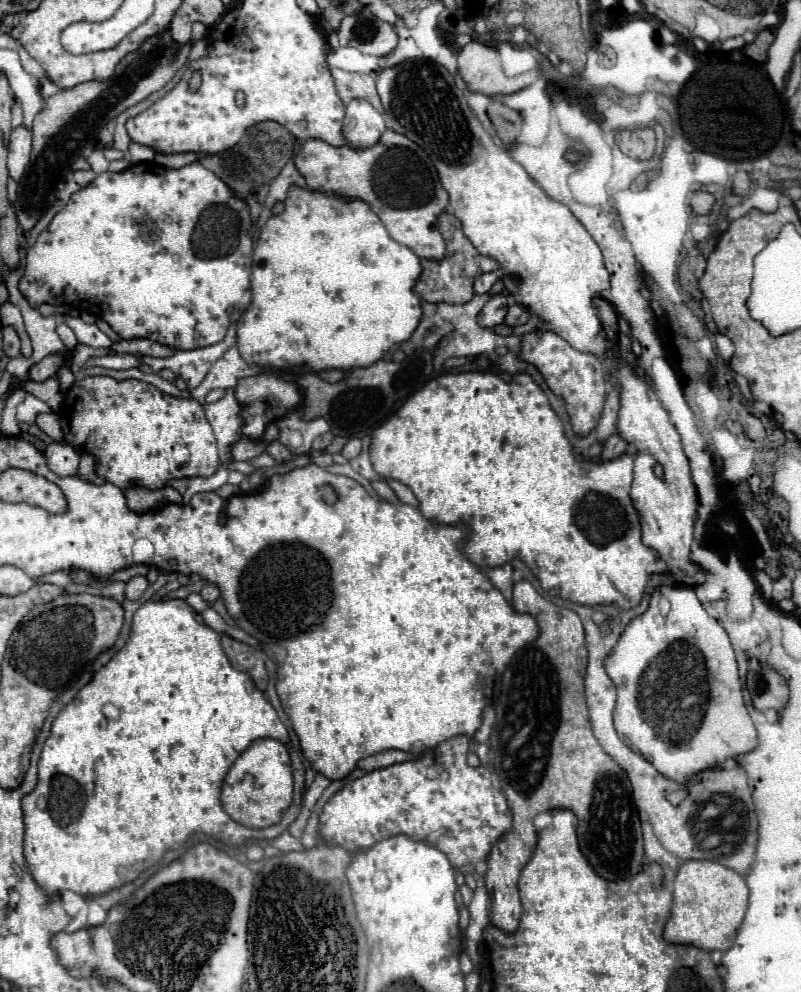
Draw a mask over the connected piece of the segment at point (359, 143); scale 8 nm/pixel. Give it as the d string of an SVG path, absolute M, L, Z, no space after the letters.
M354 99L346 105L346 117L342 135L350 147L372 147L386 131L382 113L378 113L368 101Z

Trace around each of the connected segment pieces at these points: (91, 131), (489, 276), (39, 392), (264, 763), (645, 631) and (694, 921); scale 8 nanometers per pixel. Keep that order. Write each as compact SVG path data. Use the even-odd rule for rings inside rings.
M196 23L192 41L180 49L174 63L172 63L172 57L176 55L178 45L172 41L170 31L154 35L138 51L128 53L118 63L116 73L108 81L82 83L72 89L58 91L56 95L52 95L46 101L42 113L36 115L36 119L34 119L30 165L26 167L26 171L20 179L20 193L18 193L18 201L16 201L16 215L18 215L18 223L24 229L24 233L30 231L38 223L40 215L46 213L50 209L50 205L56 201L54 193L56 193L58 183L62 181L60 177L66 177L66 173L72 169L72 163L78 157L86 155L98 143L96 133L108 121L116 119L118 113L140 103L154 91L162 89L174 77L174 73L186 63L190 45L200 39L206 39L206 35L208 35L208 27Z
M490 271L490 273L482 273L482 275L474 281L474 293L476 293L476 295L484 295L484 293L488 293L496 279L498 279L498 273L494 273L494 271Z
M50 377L50 379L46 379L44 383L36 383L36 381L30 381L30 379L28 379L28 381L22 383L22 385L24 385L24 389L30 391L34 397L46 401L54 411L58 411L58 403L62 401L62 395L60 395L60 391L58 391L58 379L56 379L56 377Z
M252 743L236 761L234 765L230 767L224 783L222 783L222 807L224 811L240 825L244 827L254 827L254 829L260 829L260 827L270 827L274 823L278 823L284 815L284 811L290 807L292 803L292 779L290 777L282 777L280 783L276 783L278 787L274 787L270 781L268 781L268 789L262 787L262 781L260 777L256 777L254 773L260 769L264 773L268 773L268 779L270 779L270 773L274 773L278 769L278 759L276 757L262 757L262 753L258 753L258 757L254 759L254 771L252 771L252 763L250 763L250 751L260 751L258 749L260 743Z
M662 585L652 593L646 613L628 623L604 661L608 677L618 691L614 711L618 735L628 747L652 761L664 777L680 783L710 767L722 767L726 759L748 753L758 743L754 723L744 705L734 649L724 626L714 618L716 611L710 615L692 589Z
M684 861L674 879L674 901L664 925L664 939L678 945L694 945L704 951L728 951L748 907L748 887L742 875L716 861Z

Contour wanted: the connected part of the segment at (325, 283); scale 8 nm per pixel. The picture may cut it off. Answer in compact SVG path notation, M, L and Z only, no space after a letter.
M290 185L284 205L286 209L280 215L272 215L262 227L254 255L252 255L252 303L236 323L236 345L242 359L246 363L282 369L282 371L294 371L300 367L306 367L306 371L314 371L314 373L324 369L348 371L354 367L370 367L372 363L380 361L390 351L390 347L402 341L408 341L410 335L416 331L420 323L420 315L422 315L422 299L412 289L416 285L416 279L422 275L420 257L412 249L396 243L388 235L378 215L362 199L348 199L336 193L324 193L324 191L314 191L308 187L302 189L298 185Z

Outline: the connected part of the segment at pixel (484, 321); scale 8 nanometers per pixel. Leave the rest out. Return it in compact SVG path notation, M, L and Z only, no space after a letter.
M494 295L490 297L490 301L482 307L480 315L478 315L478 323L482 327L496 327L504 321L506 317L506 309L508 309L508 299L506 295Z

